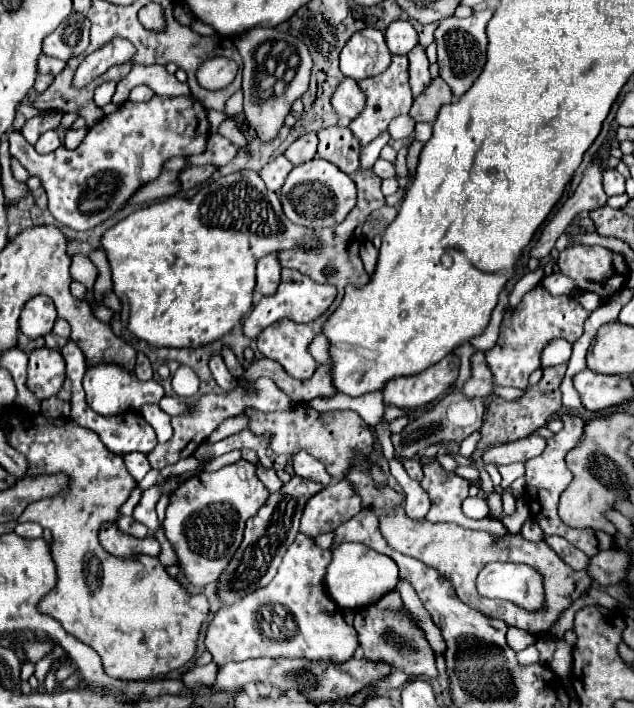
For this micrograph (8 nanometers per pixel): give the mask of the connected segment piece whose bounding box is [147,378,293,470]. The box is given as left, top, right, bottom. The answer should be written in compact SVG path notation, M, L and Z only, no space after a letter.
M263 378L263 380L255 380L255 384L247 384L247 386L237 386L231 394L205 394L201 396L197 402L193 402L189 406L189 412L183 416L173 416L171 418L171 426L173 426L173 438L165 444L157 444L155 450L151 450L147 454L147 460L151 464L151 468L163 468L169 464L175 464L183 458L189 458L195 448L199 444L203 444L209 434L227 418L231 416L239 416L243 414L243 410L247 406L255 406L257 410L263 412L275 412L275 410L287 410L293 406L293 400L271 380L271 378Z

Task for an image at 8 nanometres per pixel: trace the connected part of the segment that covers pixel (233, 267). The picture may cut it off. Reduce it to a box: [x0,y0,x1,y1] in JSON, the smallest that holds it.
[103,168,315,348]

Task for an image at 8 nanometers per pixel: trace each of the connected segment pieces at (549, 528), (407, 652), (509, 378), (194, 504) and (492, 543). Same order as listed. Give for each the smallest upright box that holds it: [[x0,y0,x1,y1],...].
[[525,414,599,556],[355,590,437,680],[487,286,587,388],[163,460,267,588],[379,508,593,636]]

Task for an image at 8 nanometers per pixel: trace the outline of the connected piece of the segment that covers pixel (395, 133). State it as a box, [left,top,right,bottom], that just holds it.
[388,116,415,139]

